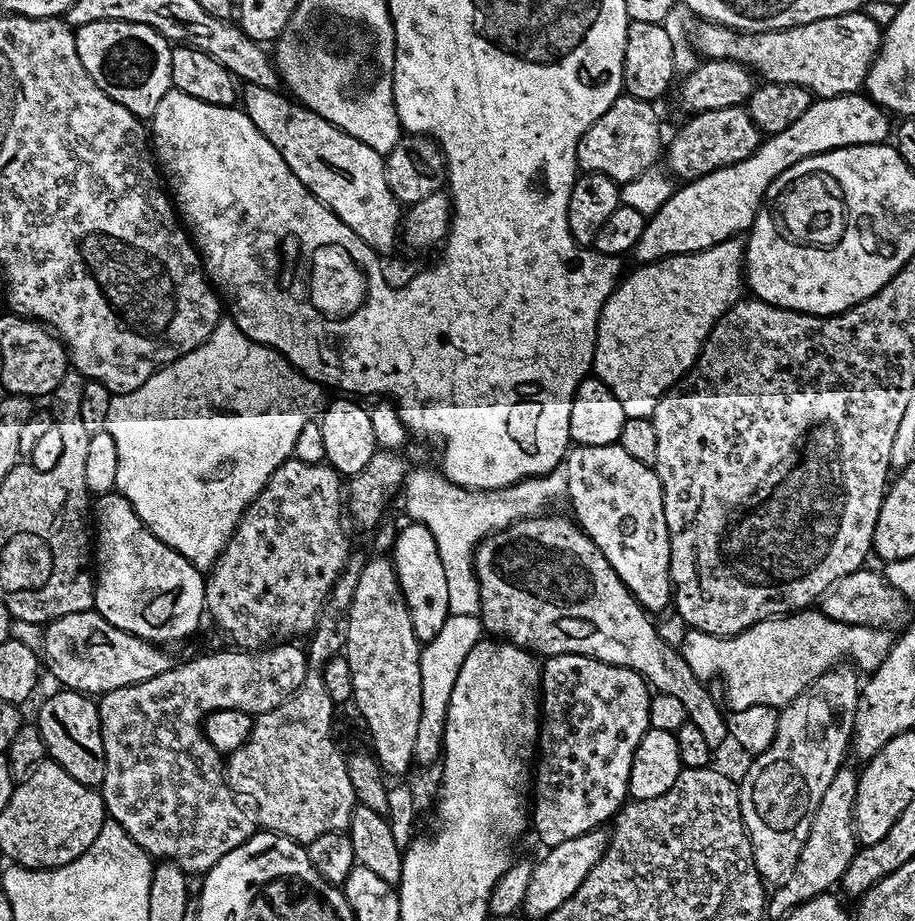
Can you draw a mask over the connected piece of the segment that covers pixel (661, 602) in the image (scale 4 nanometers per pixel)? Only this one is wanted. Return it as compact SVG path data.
M619 442L606 446L573 447L566 457L569 468L569 490L567 503L572 503L571 515L584 532L602 550L606 562L618 574L620 581L628 587L634 599L649 614L657 614L674 600L670 578L670 530L666 526L666 510L662 502L662 486L655 467L630 458Z

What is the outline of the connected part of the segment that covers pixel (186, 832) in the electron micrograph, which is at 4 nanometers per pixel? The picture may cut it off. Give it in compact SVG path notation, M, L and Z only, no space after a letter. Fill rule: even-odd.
M280 642L263 650L231 650L232 652L212 652L209 656L196 656L193 660L178 665L177 668L176 665L169 666L162 674L158 674L154 678L146 678L146 682L138 682L134 686L122 686L118 690L110 690L99 697L100 733L102 734L106 770L104 771L104 781L99 784L98 791L100 797L104 799L104 811L111 819L117 820L122 826L122 830L126 830L126 834L130 834L130 838L134 838L134 842L138 842L138 846L142 846L142 850L148 853L149 856L160 862L177 864L183 872L203 874L209 872L223 856L230 854L230 850L242 846L253 836L253 817L249 813L249 817L244 813L244 808L240 805L243 803L228 785L226 764L222 759L222 754L218 750L214 750L214 746L204 737L202 725L205 716L210 712L242 710L249 714L259 714L274 710L274 706L278 706L286 698L290 698L294 694L294 690L298 690L298 686L302 686L302 682L308 673L307 651L301 645L299 648L296 644L299 643Z

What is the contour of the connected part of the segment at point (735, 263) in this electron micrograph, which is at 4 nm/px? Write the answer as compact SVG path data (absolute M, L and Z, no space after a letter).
M731 238L722 242L713 248L707 248L701 252L692 252L688 256L666 256L662 260L656 260L653 264L645 264L637 267L637 272L632 272L623 277L617 283L615 292L609 296L600 312L600 321L596 327L596 349L592 366L594 369L595 379L601 380L605 386L618 398L622 406L624 415L627 418L649 418L652 412L658 406L658 402L665 396L670 389L684 376L684 373L696 363L696 357L700 355L700 345L703 344L708 332L712 329L713 324L736 303L742 296L742 269L744 266L744 244L739 239Z

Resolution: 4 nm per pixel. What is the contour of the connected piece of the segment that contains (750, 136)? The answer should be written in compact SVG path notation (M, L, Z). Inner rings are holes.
M726 106L722 110L697 112L687 119L672 141L669 144L667 141L666 144L667 171L680 182L696 180L719 168L742 162L758 150L762 141L760 127L754 122L754 118L750 118L747 107L744 106Z

